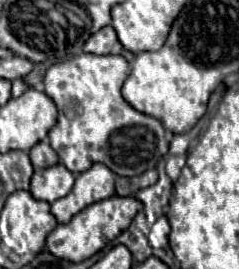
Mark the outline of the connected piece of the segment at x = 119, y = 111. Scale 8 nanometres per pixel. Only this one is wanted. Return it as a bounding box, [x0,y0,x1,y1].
[46,53,168,177]

